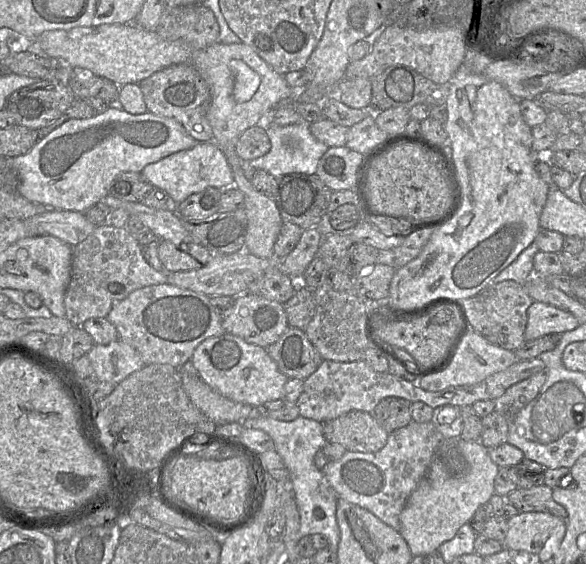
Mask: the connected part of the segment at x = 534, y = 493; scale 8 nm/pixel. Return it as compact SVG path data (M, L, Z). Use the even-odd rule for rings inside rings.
M546 485L517 488L504 497L520 512L547 512L565 520L568 517L563 506L554 501L552 489Z

